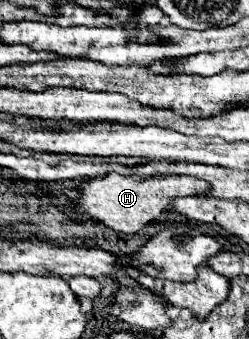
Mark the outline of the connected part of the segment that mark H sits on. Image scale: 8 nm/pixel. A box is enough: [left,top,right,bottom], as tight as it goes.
[74,173,210,235]

